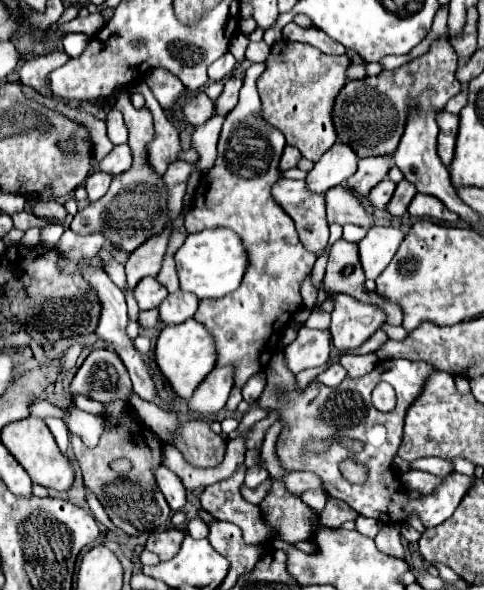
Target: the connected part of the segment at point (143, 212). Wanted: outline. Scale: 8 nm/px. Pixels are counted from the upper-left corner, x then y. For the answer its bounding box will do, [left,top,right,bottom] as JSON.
[71,90,171,254]

